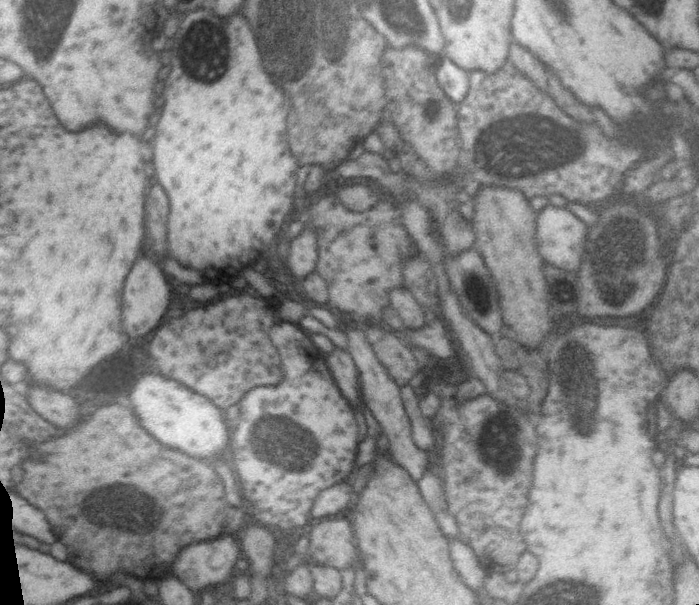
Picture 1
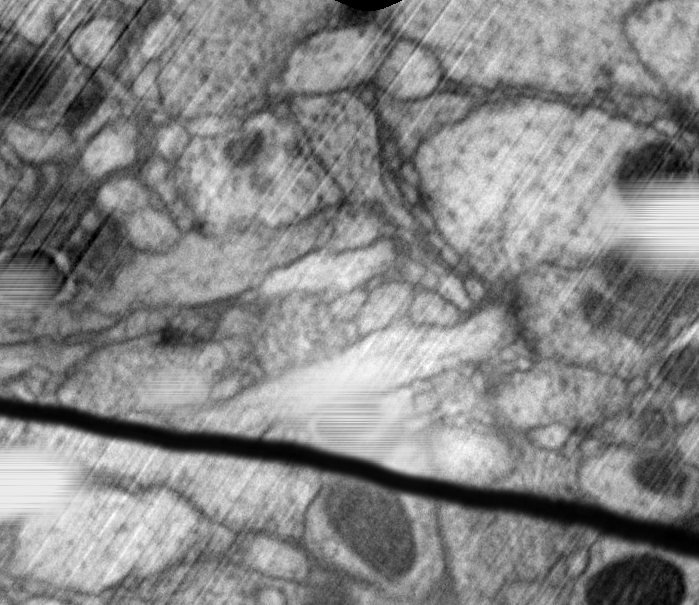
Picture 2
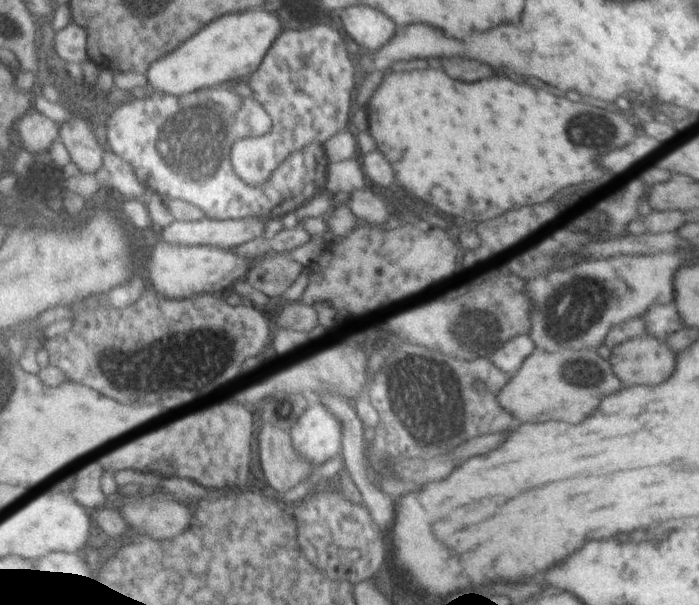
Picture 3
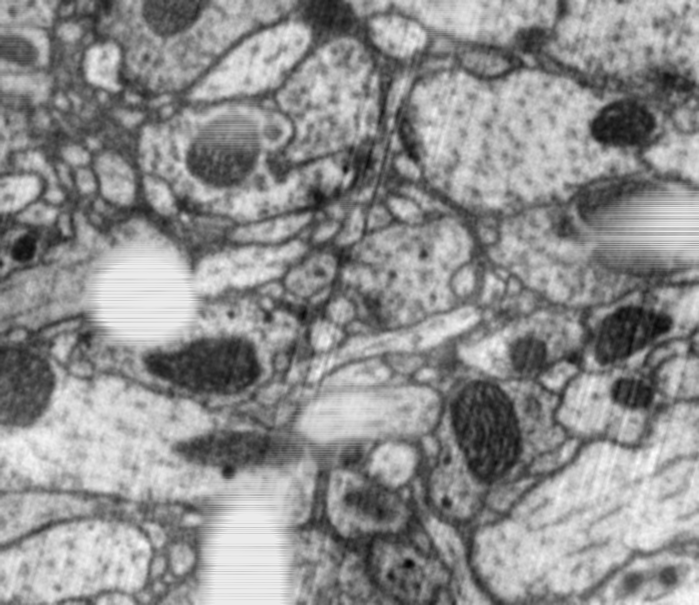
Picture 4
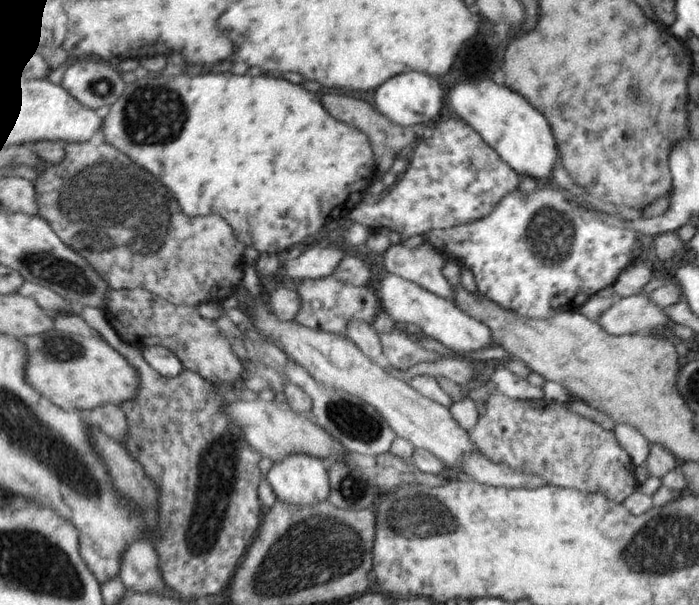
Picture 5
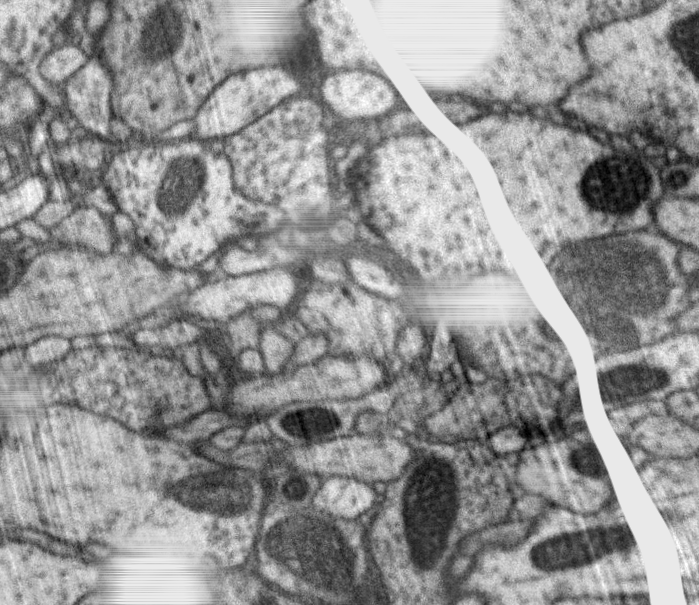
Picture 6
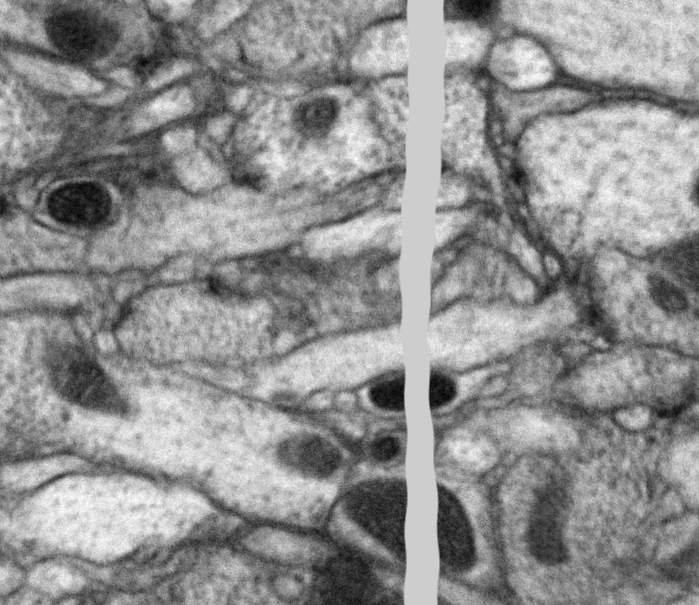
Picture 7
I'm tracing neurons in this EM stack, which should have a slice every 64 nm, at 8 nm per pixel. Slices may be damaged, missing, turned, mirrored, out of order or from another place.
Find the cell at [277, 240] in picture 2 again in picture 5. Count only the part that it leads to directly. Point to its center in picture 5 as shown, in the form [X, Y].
[629, 374]

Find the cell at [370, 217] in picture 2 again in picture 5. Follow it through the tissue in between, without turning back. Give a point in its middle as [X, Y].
[420, 264]

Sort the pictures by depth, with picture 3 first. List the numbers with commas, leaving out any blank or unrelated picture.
3, 4, 1, 6, 5, 7, 2

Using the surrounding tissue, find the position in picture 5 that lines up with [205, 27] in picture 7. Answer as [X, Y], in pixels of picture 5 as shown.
[693, 190]

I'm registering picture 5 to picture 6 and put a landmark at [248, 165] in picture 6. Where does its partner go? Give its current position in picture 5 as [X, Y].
[483, 198]

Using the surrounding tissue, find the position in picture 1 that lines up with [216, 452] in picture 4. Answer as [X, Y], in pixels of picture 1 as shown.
[588, 431]

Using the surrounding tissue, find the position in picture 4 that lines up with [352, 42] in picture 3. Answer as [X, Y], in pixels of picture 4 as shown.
[377, 50]

